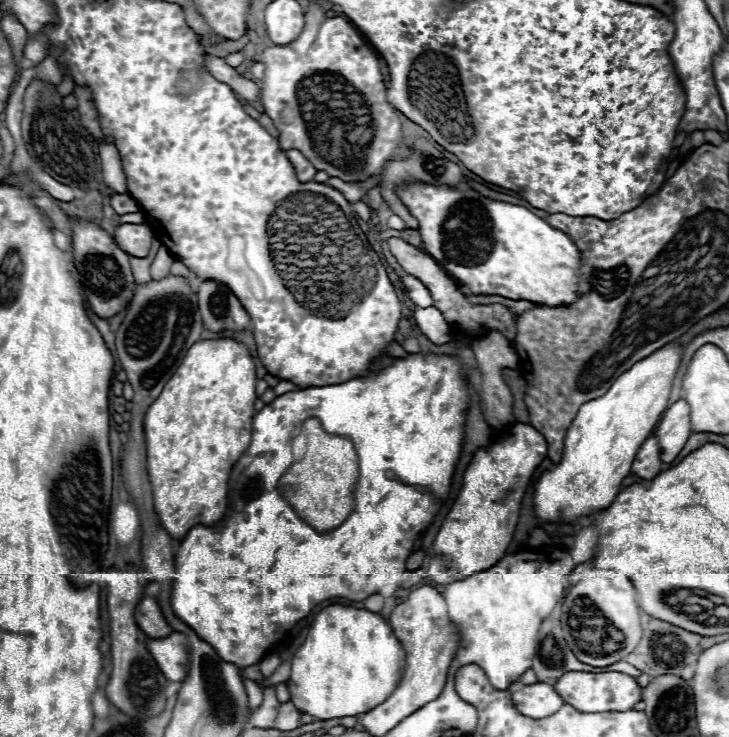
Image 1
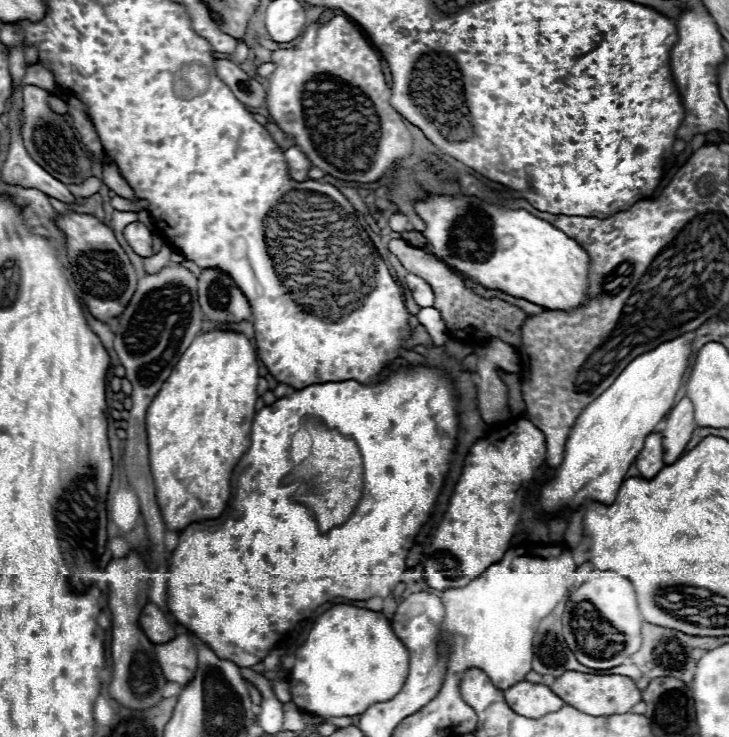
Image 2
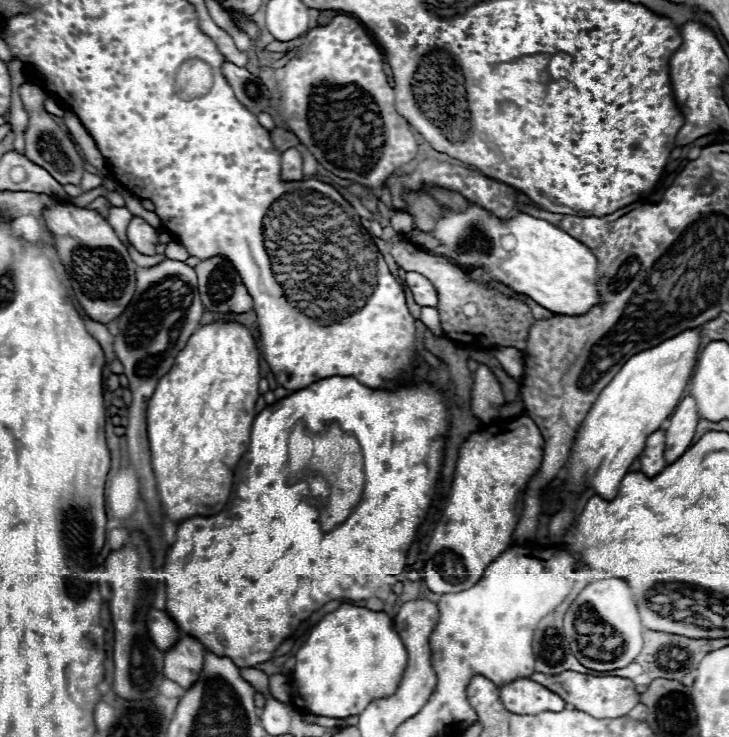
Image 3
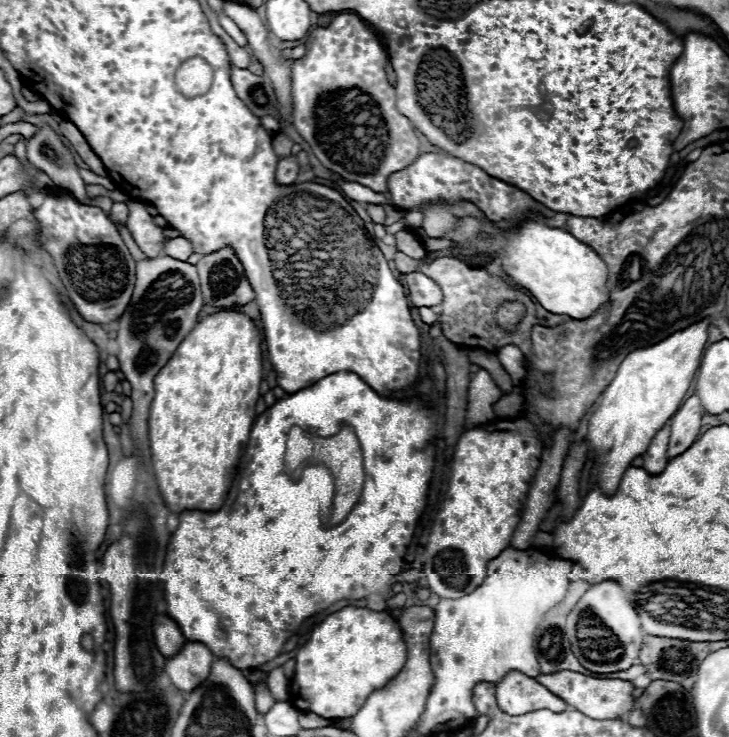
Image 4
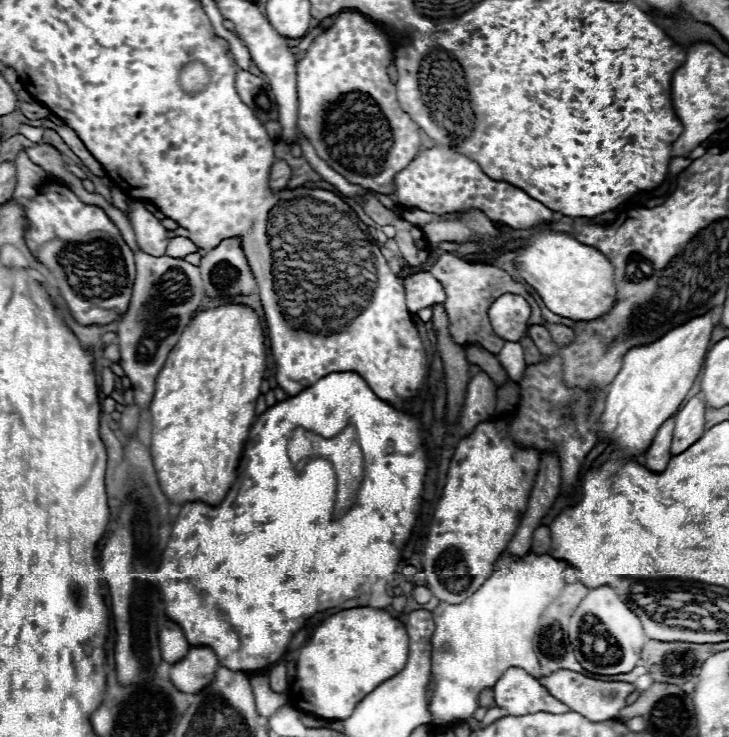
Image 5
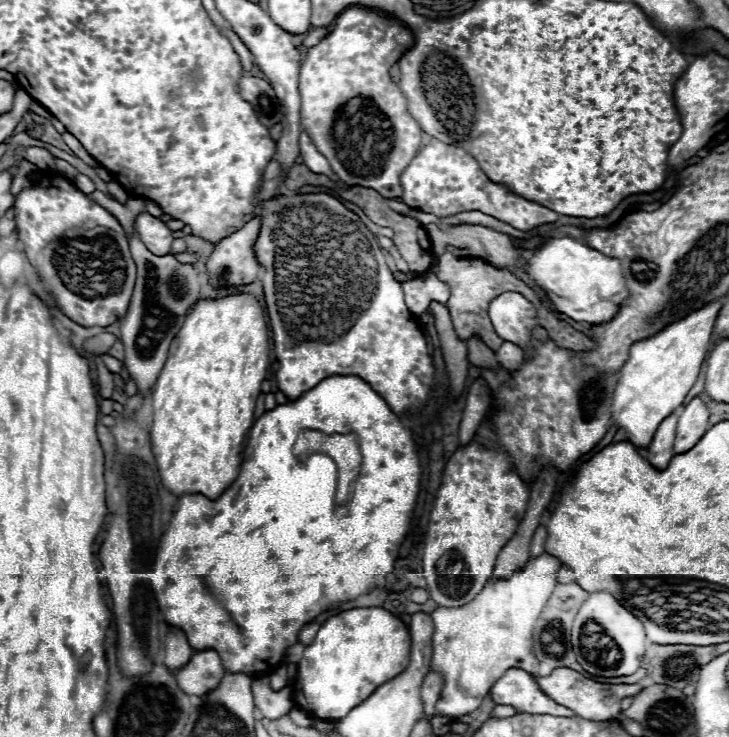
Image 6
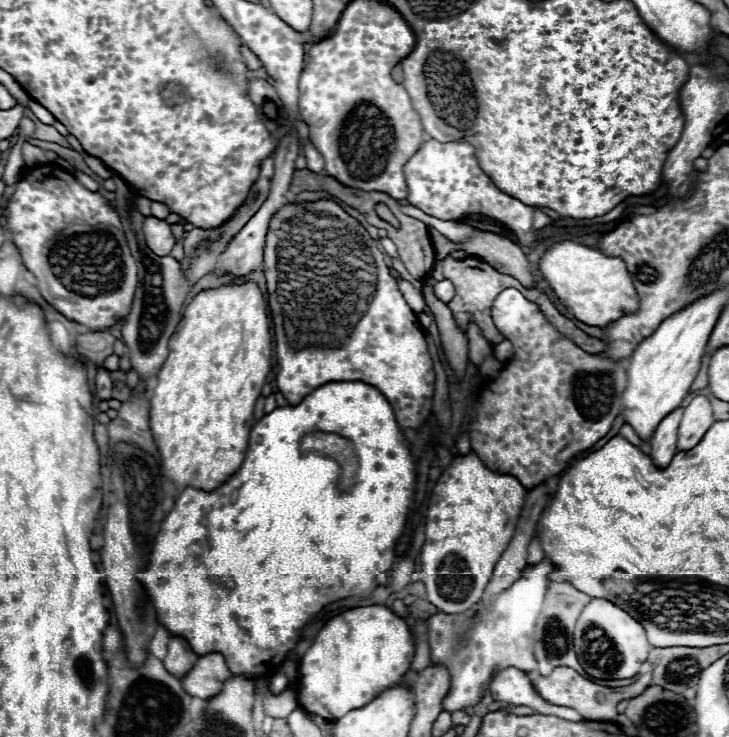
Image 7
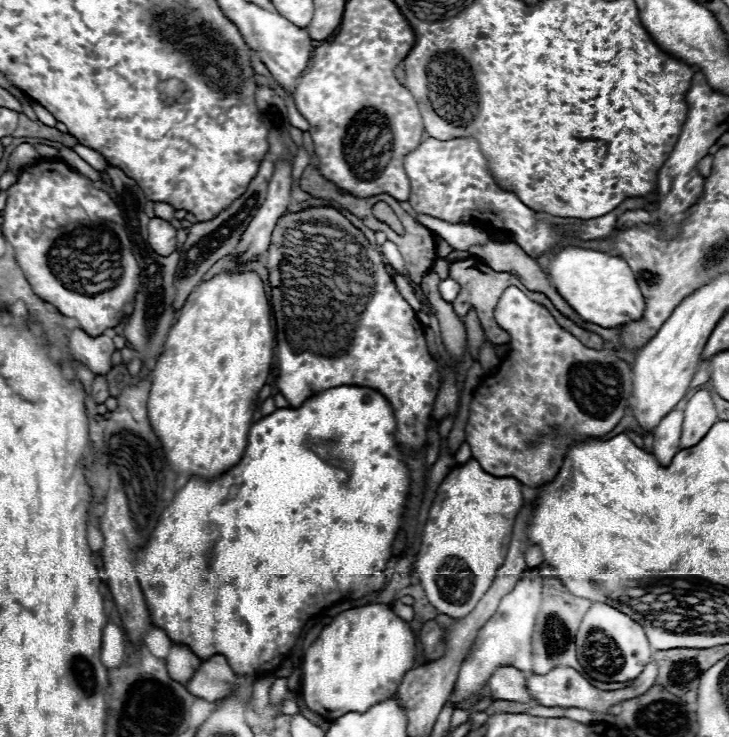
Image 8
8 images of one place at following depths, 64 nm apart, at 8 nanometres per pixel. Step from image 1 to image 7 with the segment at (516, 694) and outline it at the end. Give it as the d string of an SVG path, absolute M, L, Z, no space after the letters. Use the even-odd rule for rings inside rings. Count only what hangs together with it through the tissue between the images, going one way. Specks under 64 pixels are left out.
M506 668L502 670L490 684L490 694L496 702L506 702L514 706L528 706L540 714L552 714L564 720L584 720L576 710L566 708L566 706L554 706L546 702L532 686L530 678L526 672L518 668Z

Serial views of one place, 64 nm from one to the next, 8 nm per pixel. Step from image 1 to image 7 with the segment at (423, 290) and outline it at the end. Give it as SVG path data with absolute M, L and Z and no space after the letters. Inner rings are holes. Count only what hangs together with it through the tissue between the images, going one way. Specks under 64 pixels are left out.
M398 280L398 288L402 290L402 296L406 298L408 306L410 306L416 314L424 312L424 308L426 308L426 300L424 300L422 288L416 288L416 286L412 286L412 284L406 282L406 280ZM434 280L432 282L432 290L434 290L434 296L440 300L440 302L450 302L454 298L454 286L450 280Z

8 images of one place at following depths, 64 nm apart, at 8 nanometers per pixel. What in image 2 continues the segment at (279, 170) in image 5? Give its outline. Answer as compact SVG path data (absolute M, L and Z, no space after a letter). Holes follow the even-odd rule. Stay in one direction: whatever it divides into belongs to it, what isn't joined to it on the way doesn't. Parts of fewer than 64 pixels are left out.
M288 148L284 152L284 158L286 158L286 164L288 164L288 170L290 170L290 176L298 182L304 182L308 180L308 170L310 170L310 160L298 150L298 148Z

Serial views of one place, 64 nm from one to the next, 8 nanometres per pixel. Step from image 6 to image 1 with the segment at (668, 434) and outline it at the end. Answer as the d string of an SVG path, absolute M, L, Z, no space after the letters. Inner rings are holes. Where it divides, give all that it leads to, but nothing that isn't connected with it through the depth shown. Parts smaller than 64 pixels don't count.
M652 436L640 446L640 450L634 458L634 464L632 464L632 474L640 476L644 480L652 480L654 476L658 476L660 464L662 464L662 460L660 460L658 440Z

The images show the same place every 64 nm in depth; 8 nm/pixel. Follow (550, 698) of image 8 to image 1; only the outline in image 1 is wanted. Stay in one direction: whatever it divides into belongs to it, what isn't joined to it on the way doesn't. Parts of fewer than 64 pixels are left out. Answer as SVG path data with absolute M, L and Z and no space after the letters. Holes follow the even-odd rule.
M566 672L562 678L558 678L556 692L566 704L574 706L580 712L626 712L642 700L642 686L638 686L636 678L622 672Z

